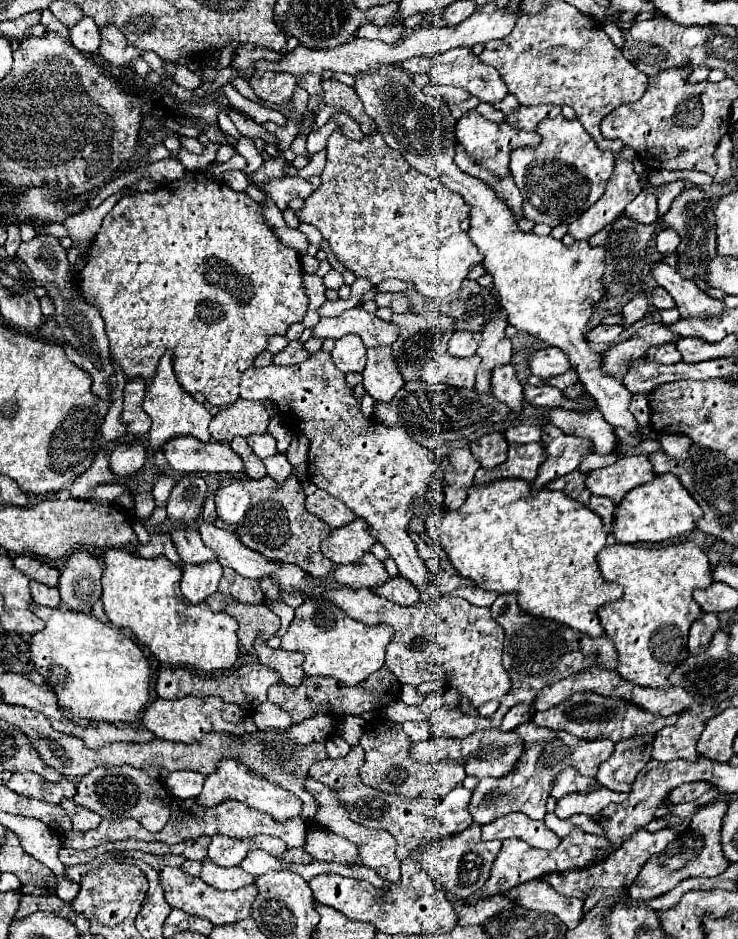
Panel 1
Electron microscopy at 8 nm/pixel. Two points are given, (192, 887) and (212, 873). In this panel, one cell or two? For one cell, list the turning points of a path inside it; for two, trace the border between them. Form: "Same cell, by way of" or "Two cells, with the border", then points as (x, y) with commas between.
Two cells, with the border (200, 877), (206, 884), (213, 886), (216, 890), (223, 891), (237, 890), (238, 888), (255, 883)

